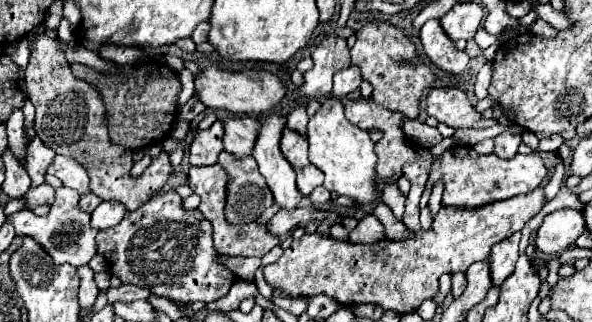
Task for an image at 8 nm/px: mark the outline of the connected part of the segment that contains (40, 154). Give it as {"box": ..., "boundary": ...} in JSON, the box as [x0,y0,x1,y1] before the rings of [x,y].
{"box":[26,135,56,187],"boundary":[[[38,135],[28,143],[28,151],[26,151],[26,171],[30,173],[30,177],[32,177],[32,181],[34,181],[34,187],[44,181],[46,167],[52,163],[54,157],[56,157],[56,153],[50,151],[50,149],[40,141]]]}

